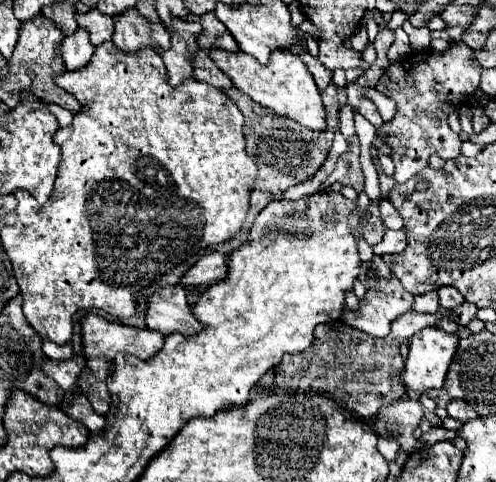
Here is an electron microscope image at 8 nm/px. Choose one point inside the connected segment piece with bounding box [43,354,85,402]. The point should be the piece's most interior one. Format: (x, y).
(66, 373)

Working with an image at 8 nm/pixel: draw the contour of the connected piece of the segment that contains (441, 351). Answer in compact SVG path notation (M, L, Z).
M435 326L417 332L409 342L409 356L405 358L405 368L401 372L403 386L421 394L431 388L441 388L457 342L459 338L445 334Z

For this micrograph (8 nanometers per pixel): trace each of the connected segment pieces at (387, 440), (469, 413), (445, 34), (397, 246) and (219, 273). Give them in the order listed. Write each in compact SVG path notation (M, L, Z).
M381 436L379 438L379 452L381 452L381 456L387 458L387 462L397 458L397 450L399 450L397 438L393 438L393 436Z
M453 400L447 404L447 414L455 420L461 420L461 422L469 422L473 418L477 418L477 414L471 410L471 406L467 402L461 402L461 400Z
M455 27L455 28L444 28L441 31L432 31L431 32L431 40L442 38L448 42L460 41L461 36L463 36L463 32L465 32L464 28Z
M387 230L383 240L373 246L373 252L379 254L379 256L397 254L397 252L403 252L405 246L407 246L407 240L405 240L405 232L403 230Z
M211 252L199 258L179 280L181 286L203 286L223 280L227 274L227 256L221 252Z

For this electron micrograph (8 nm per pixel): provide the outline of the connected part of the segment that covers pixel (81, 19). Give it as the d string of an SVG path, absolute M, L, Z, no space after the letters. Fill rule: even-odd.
M97 8L87 10L87 12L77 12L75 18L77 18L79 26L89 30L93 46L99 46L105 40L111 40L111 36L113 36L113 18L105 18L105 14L101 14Z

